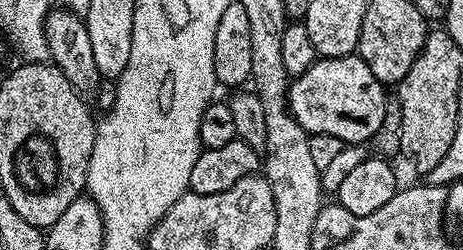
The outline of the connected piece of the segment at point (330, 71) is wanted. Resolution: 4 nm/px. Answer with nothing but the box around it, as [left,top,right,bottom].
[288,55,389,145]

